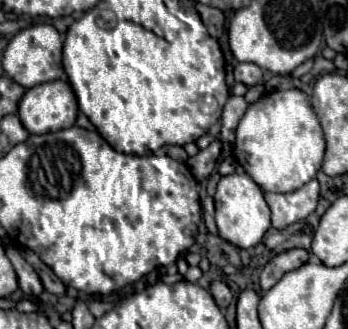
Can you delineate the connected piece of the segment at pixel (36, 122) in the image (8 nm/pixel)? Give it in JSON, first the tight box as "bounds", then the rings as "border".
{"bounds":[19,80,77,134],"border":[[[63,80],[37,84],[19,102],[19,118],[29,134],[71,128],[77,118],[77,98]]]}

